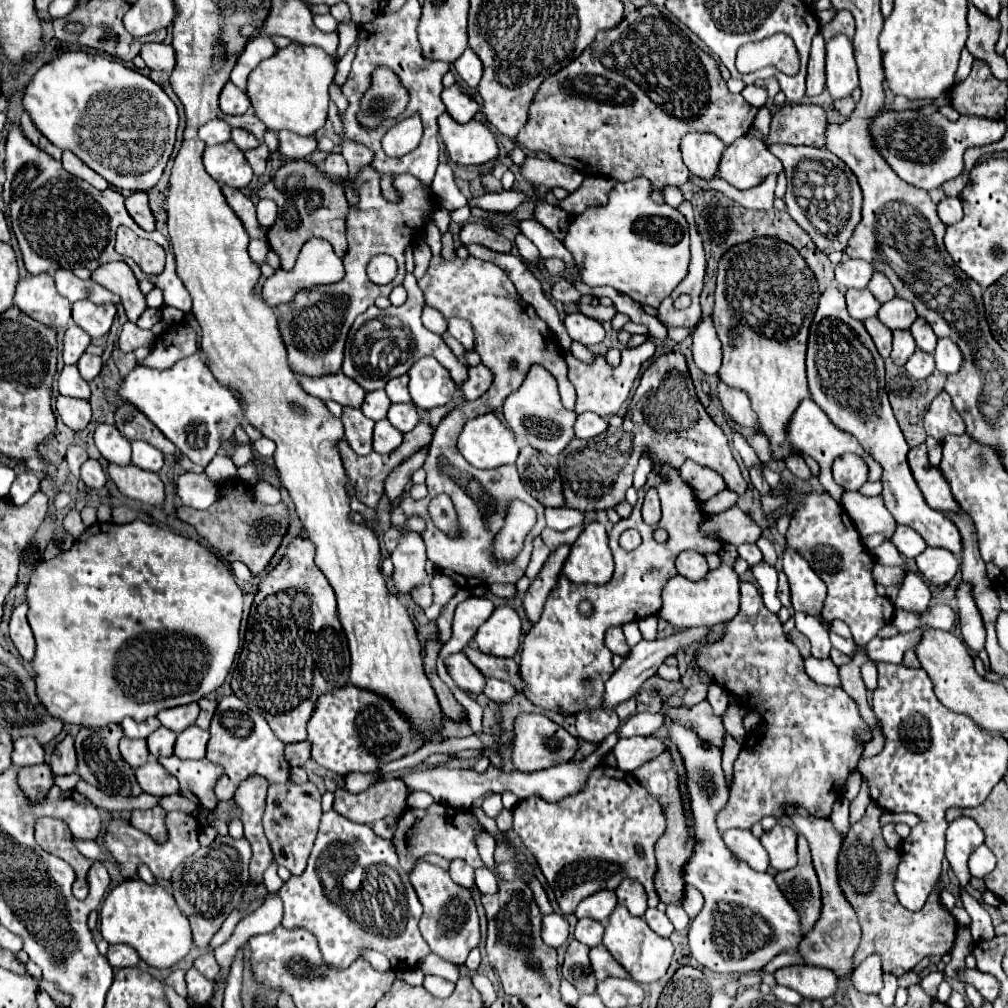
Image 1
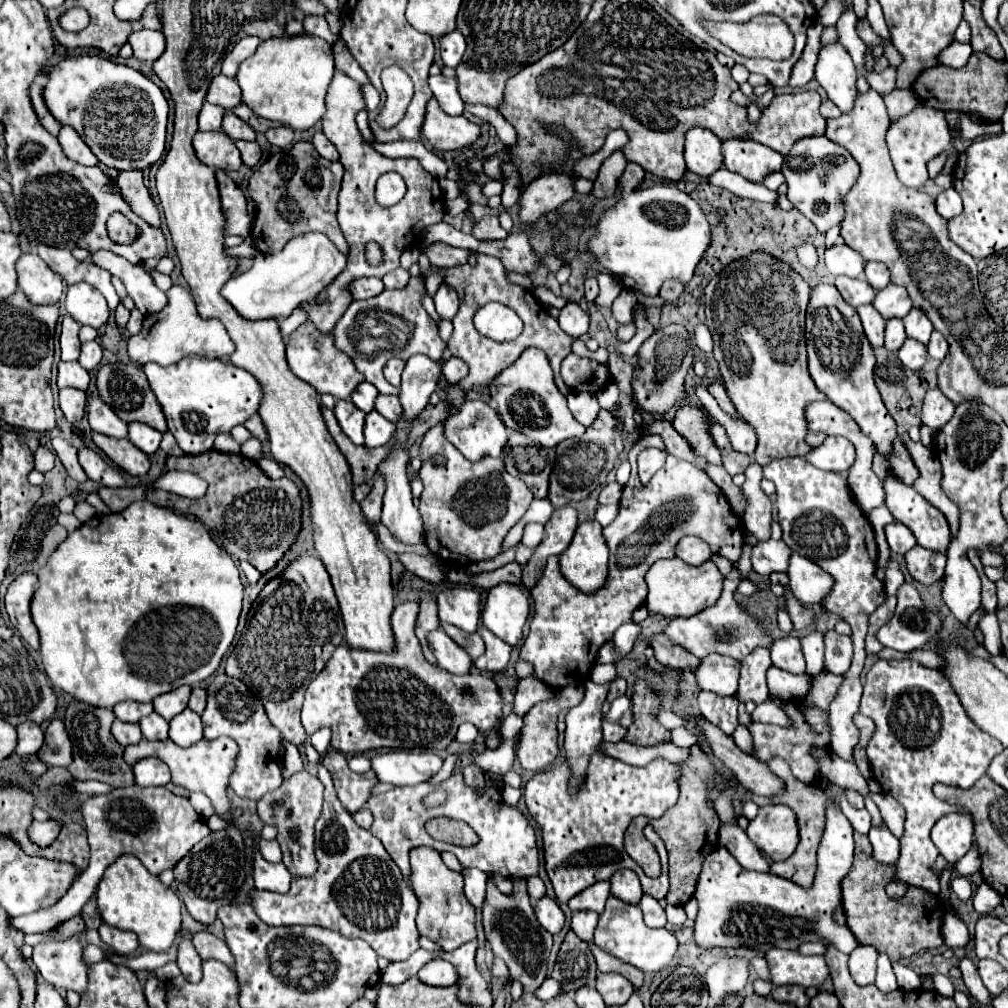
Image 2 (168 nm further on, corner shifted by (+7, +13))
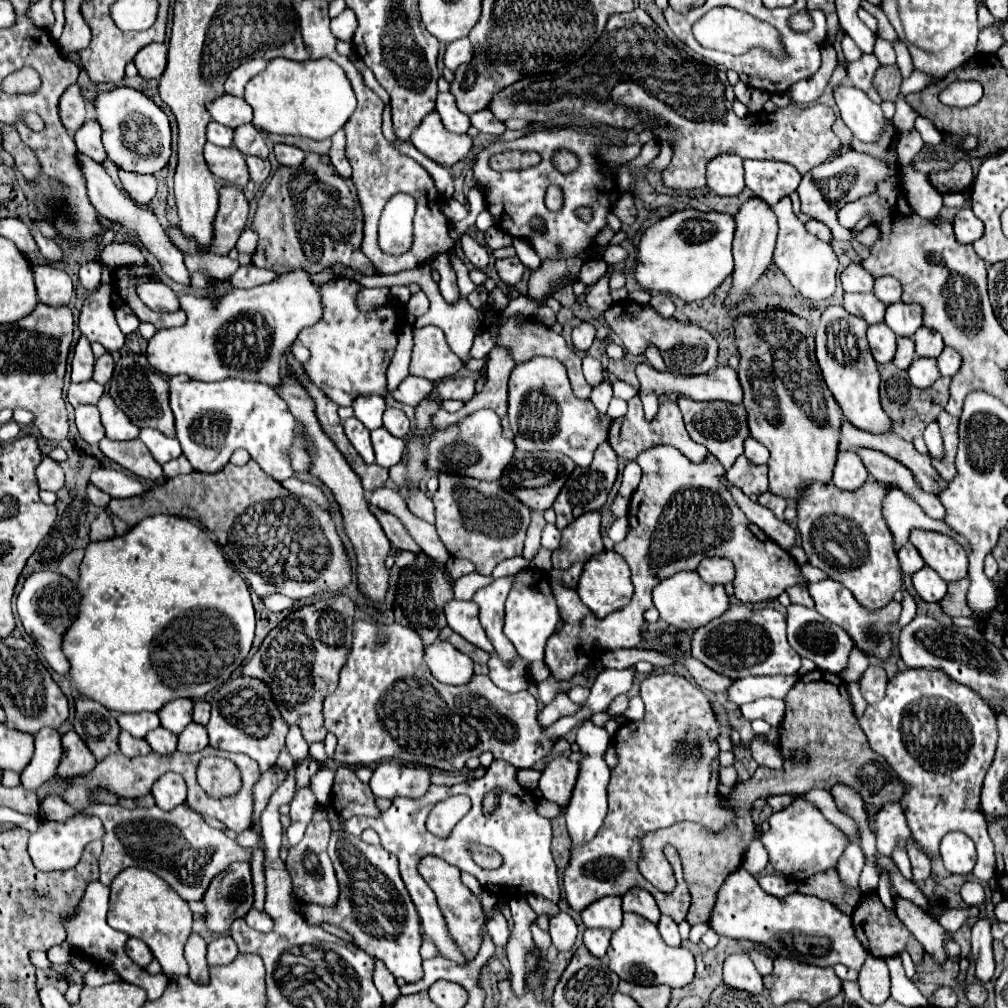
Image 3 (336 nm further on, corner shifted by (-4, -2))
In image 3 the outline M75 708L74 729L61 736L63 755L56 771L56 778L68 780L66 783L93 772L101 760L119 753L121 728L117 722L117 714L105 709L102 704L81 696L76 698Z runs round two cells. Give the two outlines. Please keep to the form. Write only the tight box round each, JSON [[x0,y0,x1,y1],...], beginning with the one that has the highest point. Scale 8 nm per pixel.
[[73,696,121,763],[56,729,97,783]]

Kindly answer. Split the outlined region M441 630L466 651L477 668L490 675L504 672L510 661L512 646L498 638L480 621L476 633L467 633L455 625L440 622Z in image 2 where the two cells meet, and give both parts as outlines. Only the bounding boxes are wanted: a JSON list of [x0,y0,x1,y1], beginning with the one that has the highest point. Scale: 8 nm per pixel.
[[474,621,512,675],[440,622,485,662]]

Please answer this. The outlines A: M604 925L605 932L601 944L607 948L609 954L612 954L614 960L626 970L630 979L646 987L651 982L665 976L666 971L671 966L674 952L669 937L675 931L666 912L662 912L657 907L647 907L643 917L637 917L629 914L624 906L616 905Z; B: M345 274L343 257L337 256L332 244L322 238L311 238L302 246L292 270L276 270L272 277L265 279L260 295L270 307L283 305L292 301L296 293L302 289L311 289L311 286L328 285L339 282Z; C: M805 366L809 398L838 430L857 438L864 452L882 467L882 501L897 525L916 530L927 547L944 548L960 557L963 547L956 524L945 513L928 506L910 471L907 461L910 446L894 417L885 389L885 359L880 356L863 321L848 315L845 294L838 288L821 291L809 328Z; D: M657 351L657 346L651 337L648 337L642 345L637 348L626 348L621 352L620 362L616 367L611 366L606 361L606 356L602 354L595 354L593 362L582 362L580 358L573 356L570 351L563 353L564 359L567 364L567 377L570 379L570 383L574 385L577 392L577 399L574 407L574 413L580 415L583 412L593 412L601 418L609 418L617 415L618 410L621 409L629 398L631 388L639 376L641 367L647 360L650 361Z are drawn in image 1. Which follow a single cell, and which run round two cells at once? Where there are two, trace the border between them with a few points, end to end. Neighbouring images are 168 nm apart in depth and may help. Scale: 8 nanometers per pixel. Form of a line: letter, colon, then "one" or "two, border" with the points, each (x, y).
A: two, border (643, 917), (652, 930), (668, 938)
B: one
C: one
D: one

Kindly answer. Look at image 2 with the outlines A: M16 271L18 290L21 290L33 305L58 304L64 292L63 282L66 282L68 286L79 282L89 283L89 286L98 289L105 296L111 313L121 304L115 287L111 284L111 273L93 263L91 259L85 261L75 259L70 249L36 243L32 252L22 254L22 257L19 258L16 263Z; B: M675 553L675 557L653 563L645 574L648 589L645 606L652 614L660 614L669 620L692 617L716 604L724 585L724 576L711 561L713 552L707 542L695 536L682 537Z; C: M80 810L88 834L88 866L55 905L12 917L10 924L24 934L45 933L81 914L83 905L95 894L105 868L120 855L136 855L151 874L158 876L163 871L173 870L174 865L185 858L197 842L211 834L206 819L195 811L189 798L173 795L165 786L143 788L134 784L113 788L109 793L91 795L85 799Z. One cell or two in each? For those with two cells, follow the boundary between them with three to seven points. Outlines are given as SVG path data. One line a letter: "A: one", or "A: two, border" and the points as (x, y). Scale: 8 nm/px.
A: two, border (34, 250), (48, 266), (63, 281)
B: two, border (676, 556), (691, 565), (698, 565), (710, 560)
C: one

